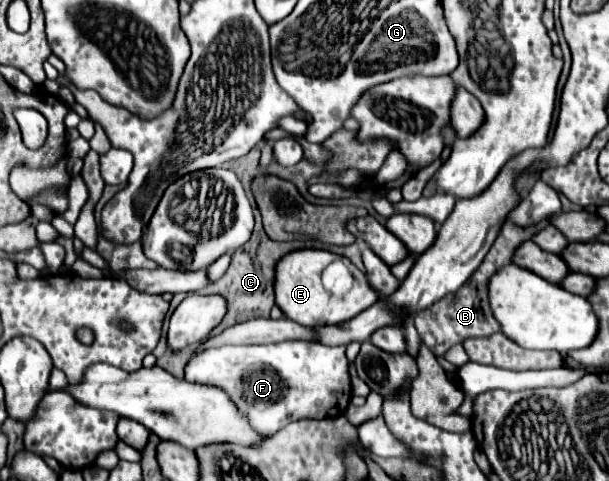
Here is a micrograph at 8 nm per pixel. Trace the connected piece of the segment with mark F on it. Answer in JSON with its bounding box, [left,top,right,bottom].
[185,341,353,435]

